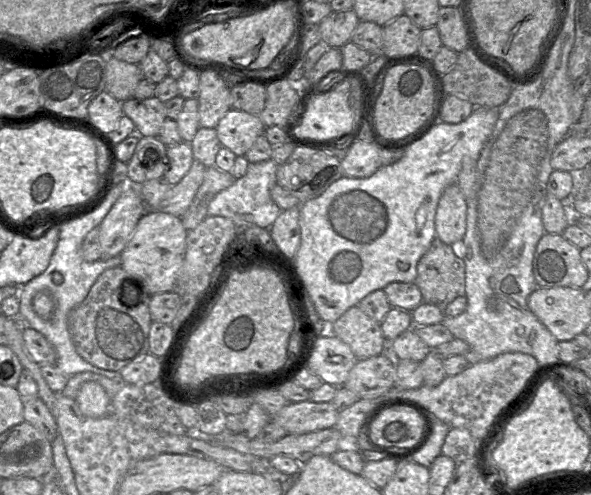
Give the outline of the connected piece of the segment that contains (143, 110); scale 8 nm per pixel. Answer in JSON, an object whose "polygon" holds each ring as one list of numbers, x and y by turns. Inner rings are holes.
{"polygon":[[156,97,121,102,123,115,132,120,135,132,140,137,159,137,167,119,165,104]]}

